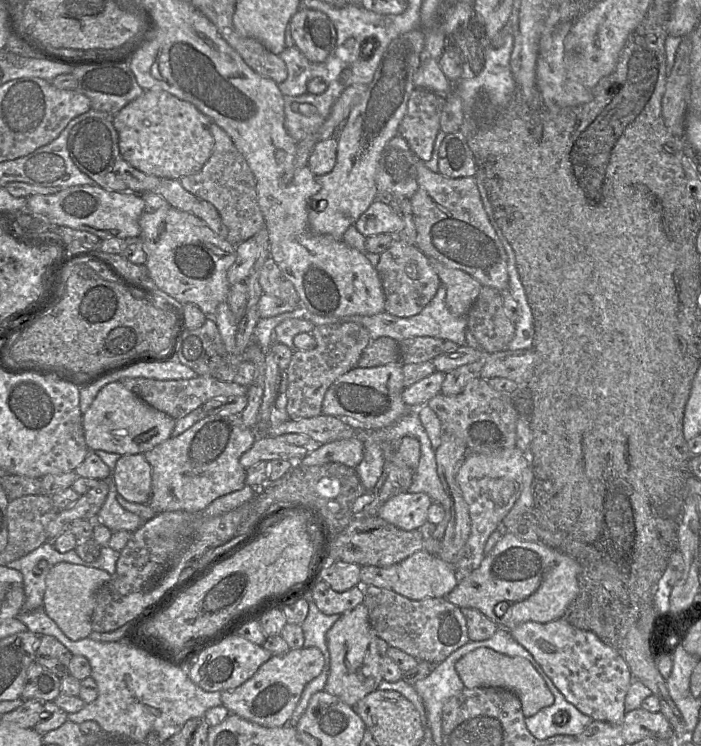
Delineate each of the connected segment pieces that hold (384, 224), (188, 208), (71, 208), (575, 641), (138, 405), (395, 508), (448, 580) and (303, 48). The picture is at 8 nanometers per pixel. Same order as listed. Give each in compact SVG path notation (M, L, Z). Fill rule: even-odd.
M377 197L355 226L366 237L380 233L397 235L404 228L404 222L384 198Z
M161 178L158 187L152 192L162 196L173 208L195 215L204 221L214 233L227 238L228 229L222 223L217 209L210 202L185 190L179 180Z
M73 186L56 194L33 195L27 198L27 209L36 220L48 220L53 224L87 231L95 234L101 240L110 238L127 239L131 237L140 237L141 229L139 226L139 219L144 213L144 208L145 202L142 194L122 193L91 186Z
M564 619L548 623L526 622L509 631L511 636L533 656L565 699L579 711L594 721L611 724L623 722L626 713L625 697L634 677L619 650L605 644L594 633L577 629Z
M120 381L105 385L82 415L84 438L90 451L103 450L121 456L153 449L172 437L175 424L174 418L149 406Z
M400 493L389 499L378 516L399 529L418 530L428 521L428 509L433 503L426 493Z
M424 550L418 551L400 562L397 573L398 580L392 590L415 601L446 597L460 581L452 564Z
M300 8L289 22L295 46L311 62L323 62L334 50L336 30L321 11Z

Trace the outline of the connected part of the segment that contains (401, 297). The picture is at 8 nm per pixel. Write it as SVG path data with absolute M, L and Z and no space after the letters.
M397 238L380 254L376 269L385 294L385 311L397 317L420 313L435 296L441 281L430 259L417 247Z

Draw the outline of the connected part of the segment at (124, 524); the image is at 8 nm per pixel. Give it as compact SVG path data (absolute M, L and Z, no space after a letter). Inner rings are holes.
M112 473L107 480L109 492L106 500L98 513L101 524L108 527L112 532L126 530L131 533L139 529L144 522L140 516L125 510L117 501L117 489L113 482Z

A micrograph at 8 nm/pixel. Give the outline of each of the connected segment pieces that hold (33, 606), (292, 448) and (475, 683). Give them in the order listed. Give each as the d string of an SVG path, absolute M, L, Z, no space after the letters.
M46 541L29 554L6 565L23 575L25 601L21 612L31 612L43 607L46 577L50 568L60 562L94 568L89 565L90 563L82 560L75 549L60 553L54 547L53 541Z
M258 435L252 447L242 454L239 463L246 470L261 461L300 461L309 452L310 447L288 444L282 437Z
M478 648L463 656L456 663L455 668L467 689L496 687L514 692L521 701L525 717L535 715L539 710L551 706L554 702L554 696L542 677L534 666L522 657L510 657L491 648Z

